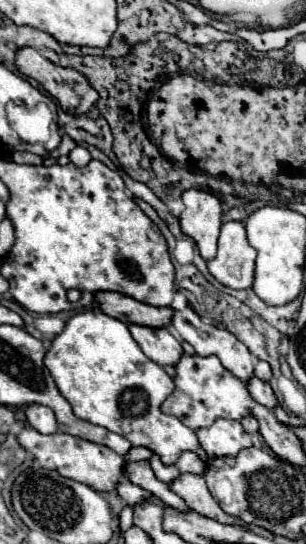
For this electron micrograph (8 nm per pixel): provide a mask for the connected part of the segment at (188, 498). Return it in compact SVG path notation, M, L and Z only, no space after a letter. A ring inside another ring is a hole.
M180 474L178 478L174 478L170 482L170 490L176 492L190 510L198 510L200 514L206 514L208 518L214 518L222 524L244 526L244 522L240 518L228 516L226 512L220 510L218 502L214 502L212 494L206 488L204 476L200 476L200 474Z

